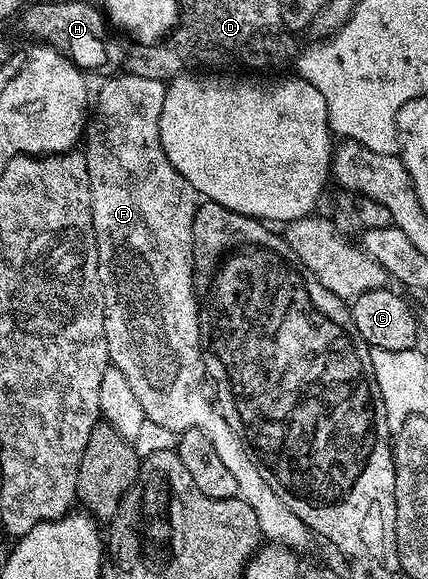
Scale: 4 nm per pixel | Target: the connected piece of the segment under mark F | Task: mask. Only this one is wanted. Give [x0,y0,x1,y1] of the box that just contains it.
[85,72,309,551]

